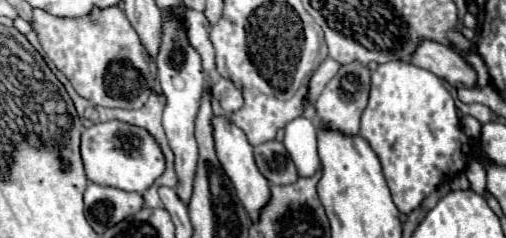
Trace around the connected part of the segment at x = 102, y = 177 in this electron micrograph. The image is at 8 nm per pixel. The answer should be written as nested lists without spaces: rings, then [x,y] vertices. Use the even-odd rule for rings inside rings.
[[[122,121],[96,123],[84,129],[80,149],[82,149],[86,177],[98,185],[112,185],[124,191],[144,193],[164,171],[164,157],[156,141],[152,141],[152,135],[140,127]],[[124,137],[126,137],[126,147],[124,147]]]

